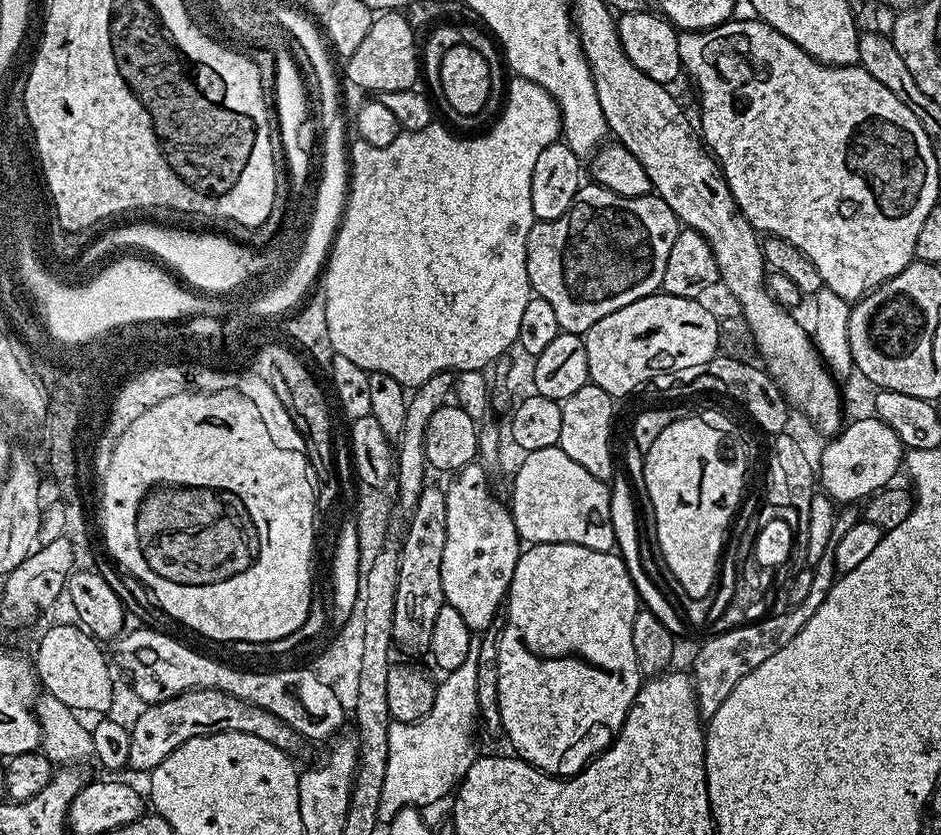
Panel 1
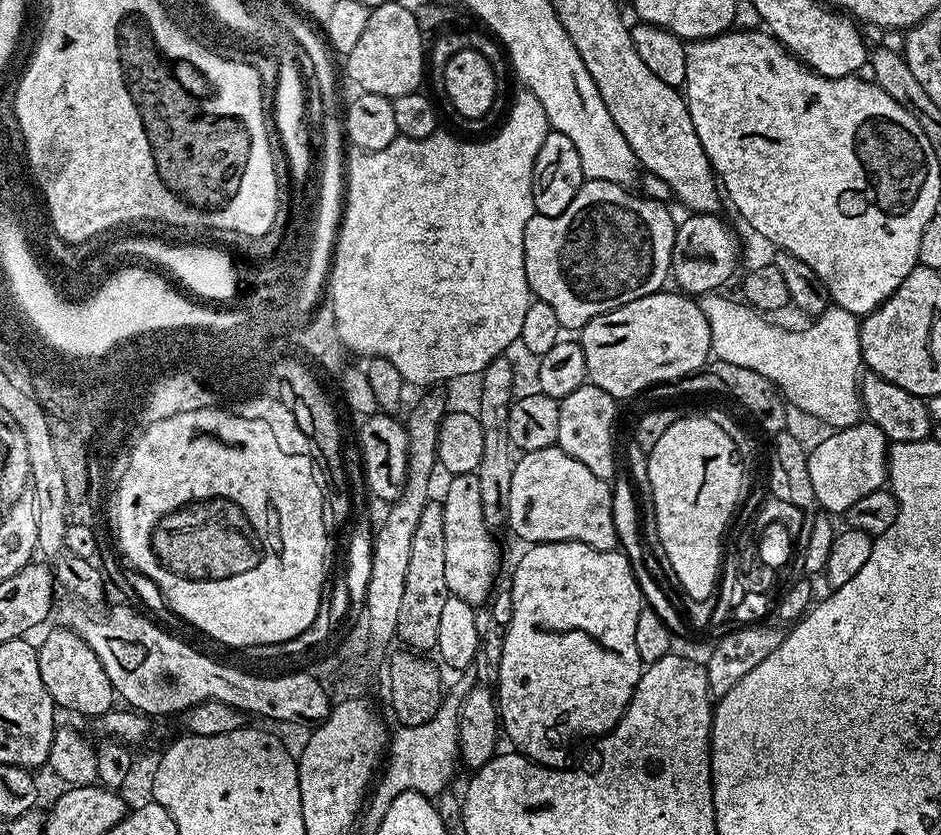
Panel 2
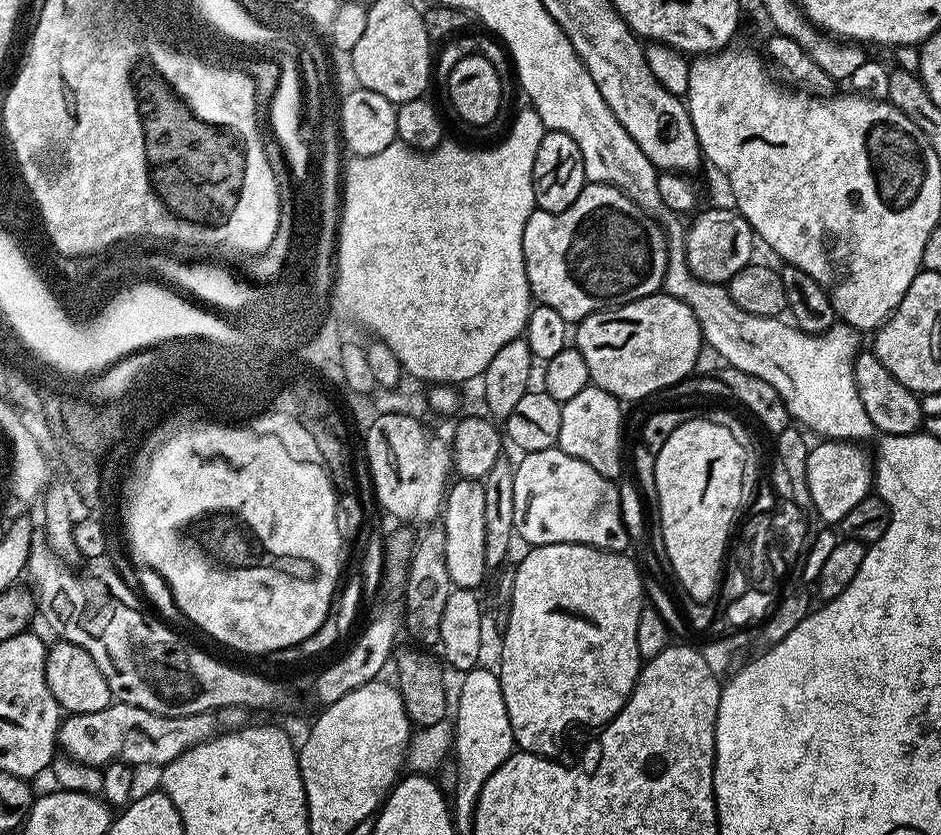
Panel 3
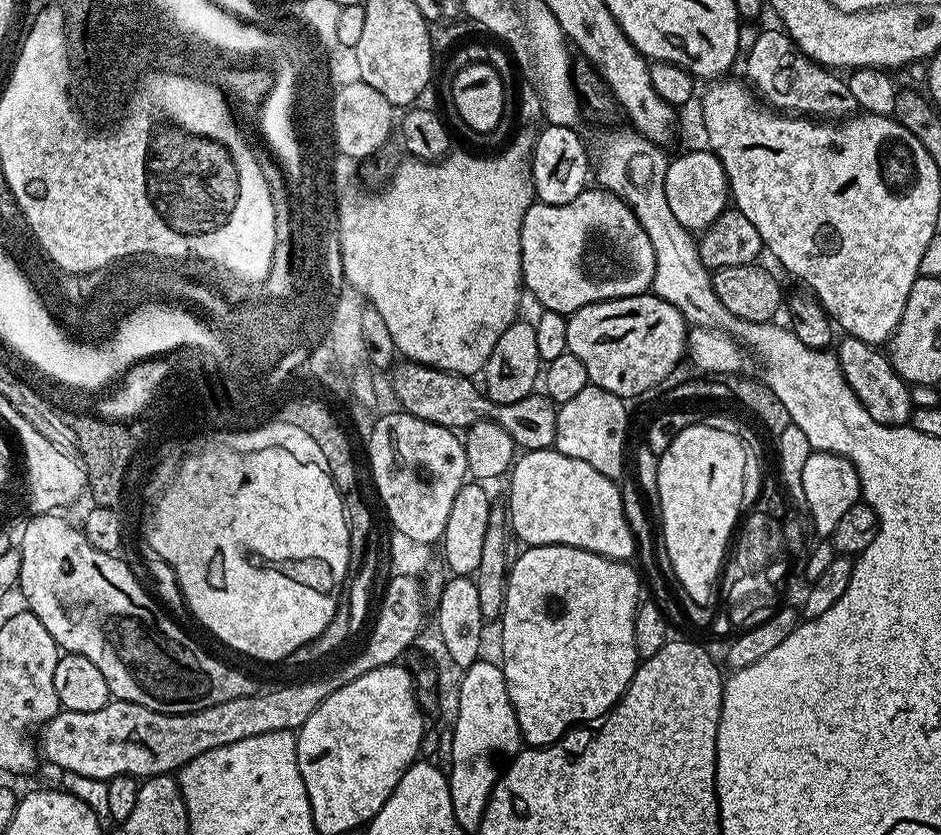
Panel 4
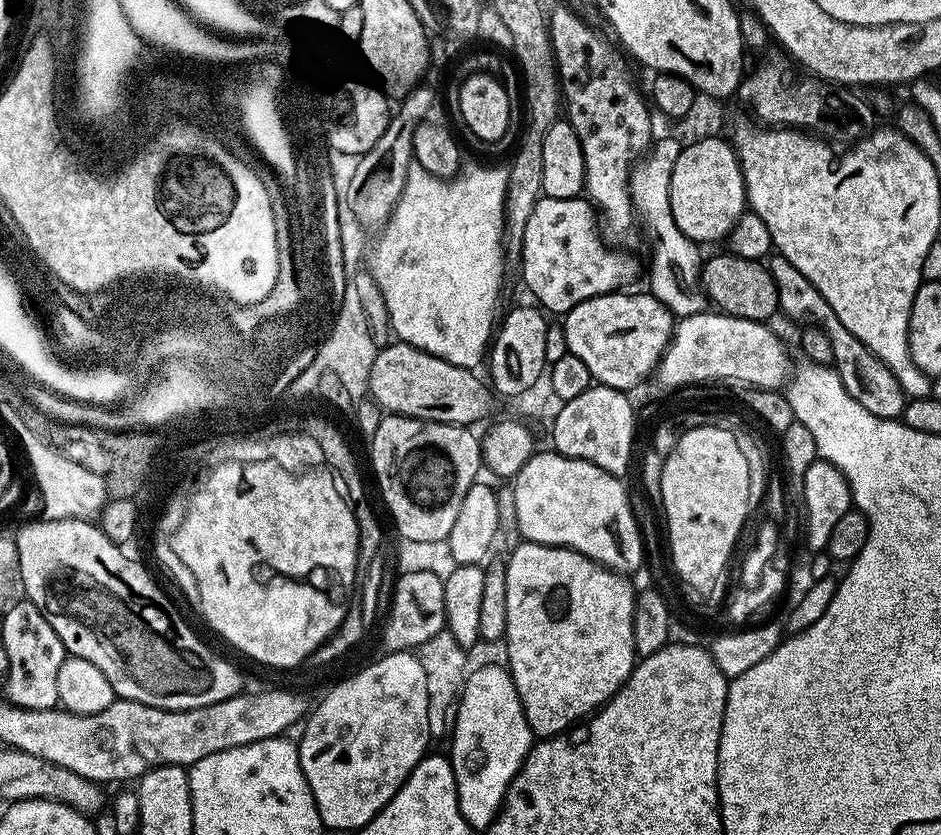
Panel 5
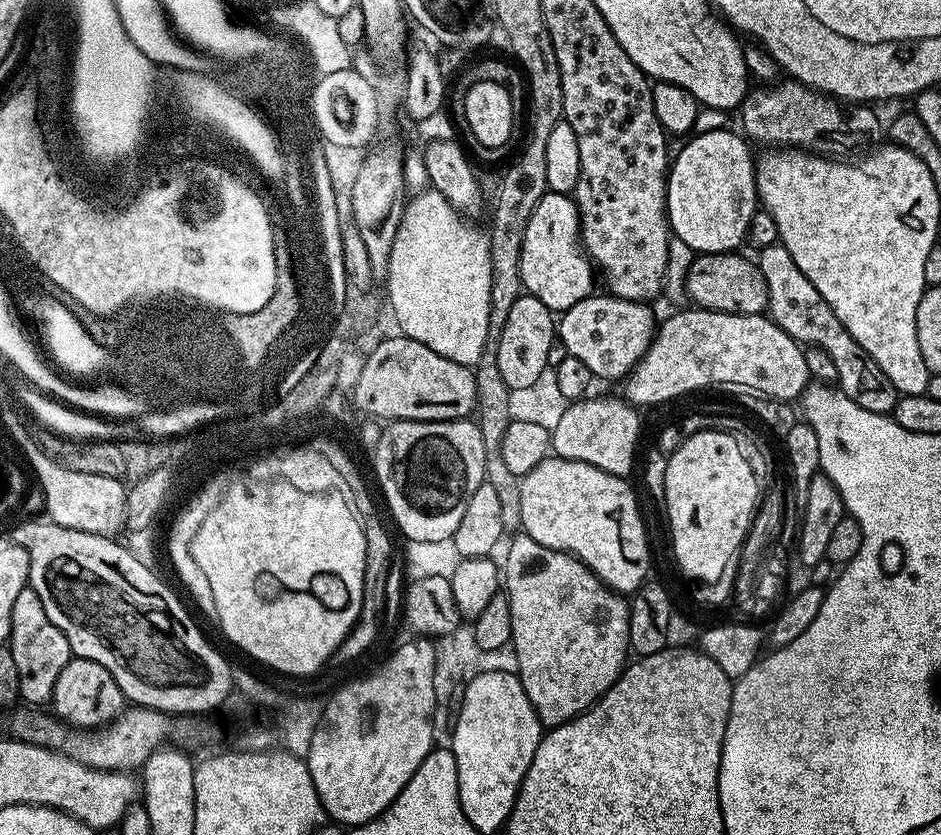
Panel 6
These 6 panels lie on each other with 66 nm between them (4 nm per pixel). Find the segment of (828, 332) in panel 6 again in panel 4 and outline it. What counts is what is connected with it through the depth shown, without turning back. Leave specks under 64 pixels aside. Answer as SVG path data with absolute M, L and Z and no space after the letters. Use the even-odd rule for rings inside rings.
M845 335L844 341L840 344L838 359L840 369L842 370L850 390L866 406L866 414L874 418L874 422L882 422L886 426L899 428L907 425L912 419L914 405L912 402L912 388L907 380L904 380L892 365L891 360L883 351L878 350L876 344L867 344L861 340L855 340L854 337Z

